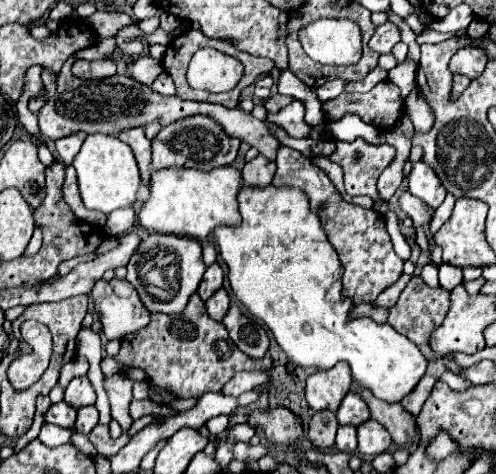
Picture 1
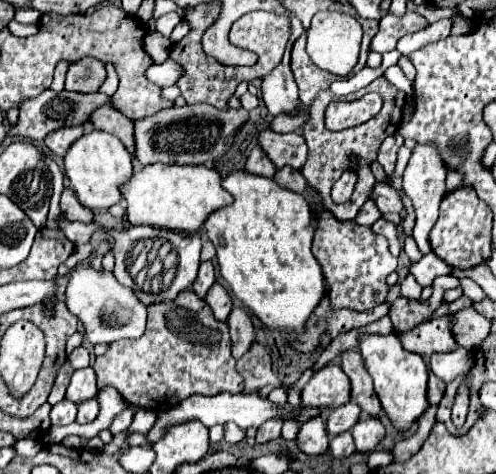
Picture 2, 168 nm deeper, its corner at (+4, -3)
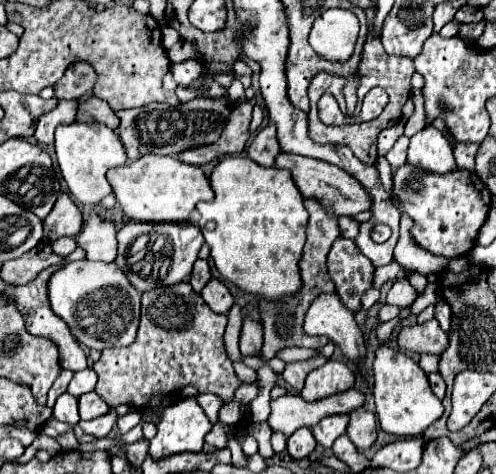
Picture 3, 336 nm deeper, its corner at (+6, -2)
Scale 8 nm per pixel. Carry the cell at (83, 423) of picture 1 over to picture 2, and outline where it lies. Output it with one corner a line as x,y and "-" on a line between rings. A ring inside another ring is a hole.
90,399
90,401
84,401
78,405
76,421
78,423
90,423
96,419
96,415
98,415
98,403
96,403
96,399

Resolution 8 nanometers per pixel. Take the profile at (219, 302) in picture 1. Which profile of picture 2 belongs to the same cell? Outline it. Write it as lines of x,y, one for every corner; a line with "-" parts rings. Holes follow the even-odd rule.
214,283
212,289
208,291
208,295
204,297
204,301
210,305
214,317
218,321
226,321
230,311
232,311
232,299
228,295
228,291
220,285
220,283

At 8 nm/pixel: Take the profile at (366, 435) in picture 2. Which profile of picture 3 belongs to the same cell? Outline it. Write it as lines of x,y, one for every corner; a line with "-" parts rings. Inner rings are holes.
356,408
348,416
350,416
350,422
348,422
346,434
352,440
352,444
360,452
370,448
376,440
376,418
374,418
374,414
368,412
366,408

